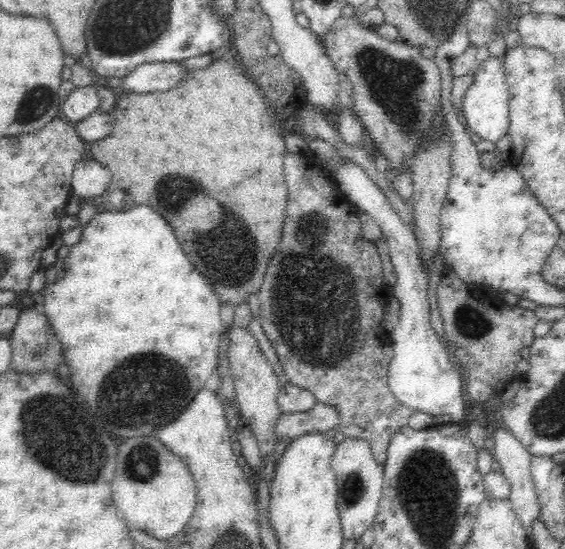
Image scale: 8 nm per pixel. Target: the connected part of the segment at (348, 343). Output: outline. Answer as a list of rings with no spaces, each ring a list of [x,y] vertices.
[[[308,151],[286,155],[284,161],[285,184],[288,190],[288,203],[286,203],[286,215],[283,217],[283,228],[281,231],[281,240],[278,244],[278,253],[274,253],[268,261],[266,267],[266,275],[264,275],[263,283],[258,291],[260,307],[259,319],[261,320],[262,331],[265,333],[271,346],[278,357],[278,361],[285,371],[287,383],[295,385],[300,389],[309,391],[316,400],[316,403],[329,405],[338,414],[339,422],[336,427],[348,439],[363,439],[370,446],[372,455],[378,464],[384,466],[387,456],[387,445],[389,444],[391,435],[397,431],[399,427],[408,424],[410,418],[418,413],[416,410],[402,405],[396,399],[396,396],[390,391],[388,386],[388,369],[393,356],[393,347],[391,346],[391,338],[388,337],[386,330],[382,327],[384,311],[386,311],[387,286],[383,281],[383,271],[380,262],[380,256],[376,251],[372,241],[368,241],[362,235],[362,226],[364,217],[350,204],[345,196],[341,194],[339,188],[336,187],[336,180],[327,176],[326,169],[318,165],[319,161],[310,156]]]

